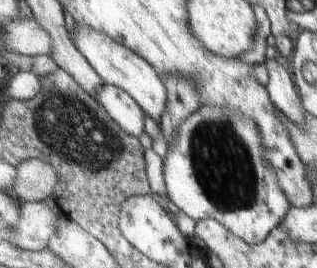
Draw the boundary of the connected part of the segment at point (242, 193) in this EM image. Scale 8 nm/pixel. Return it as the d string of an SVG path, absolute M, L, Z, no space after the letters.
M212 106L201 107L182 125L181 133L168 150L164 159L164 182L171 201L196 222L212 218L220 222L232 234L243 239L247 244L257 244L287 214L289 205L278 177L267 163L258 128L239 114Z

